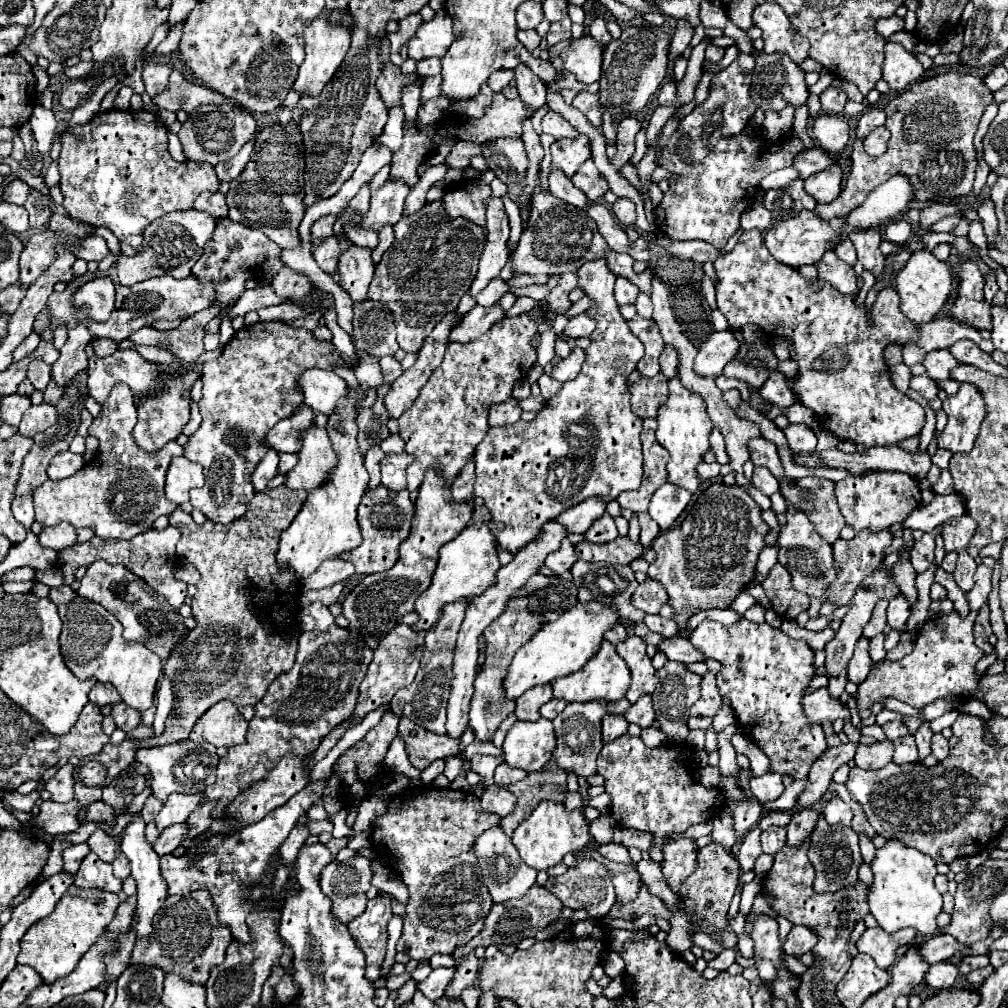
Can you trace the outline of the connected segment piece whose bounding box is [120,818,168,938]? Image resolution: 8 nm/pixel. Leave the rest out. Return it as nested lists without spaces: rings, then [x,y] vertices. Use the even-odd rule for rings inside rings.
[[[132,818],[130,824],[124,828],[122,832],[122,842],[120,842],[120,850],[128,856],[130,860],[130,868],[132,868],[132,878],[136,880],[136,886],[138,886],[138,904],[136,904],[136,912],[134,912],[134,918],[136,918],[136,934],[138,938],[142,936],[148,936],[148,932],[152,932],[152,916],[158,912],[160,904],[164,904],[166,900],[166,880],[162,878],[160,874],[160,864],[158,864],[158,854],[152,850],[150,842],[146,840],[144,836],[144,820],[142,818]]]

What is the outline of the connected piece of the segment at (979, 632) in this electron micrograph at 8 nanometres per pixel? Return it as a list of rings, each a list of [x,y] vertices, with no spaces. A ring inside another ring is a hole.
[[[984,604],[984,606],[978,610],[976,622],[974,622],[974,638],[976,638],[976,646],[982,648],[986,654],[992,652],[992,646],[990,646],[990,642],[988,642],[988,638],[990,638],[990,634],[992,634],[988,614],[990,614],[990,608],[988,608],[988,604]]]

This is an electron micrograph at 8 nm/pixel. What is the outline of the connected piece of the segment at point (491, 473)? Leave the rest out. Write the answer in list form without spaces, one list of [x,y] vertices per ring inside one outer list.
[[[592,260],[592,262],[584,262],[580,266],[580,270],[576,272],[578,274],[578,288],[592,300],[592,306],[588,308],[588,316],[596,322],[596,330],[590,334],[590,340],[592,344],[588,346],[586,350],[586,360],[582,364],[582,370],[580,374],[570,380],[570,382],[564,382],[560,392],[556,396],[552,396],[546,404],[546,410],[542,410],[532,422],[516,422],[512,426],[502,426],[502,428],[490,428],[488,434],[484,436],[484,440],[476,446],[476,482],[474,482],[474,496],[482,496],[484,498],[484,504],[486,508],[490,510],[490,522],[494,524],[504,524],[504,528],[492,528],[492,534],[496,534],[496,540],[500,544],[500,548],[516,554],[520,548],[524,548],[524,544],[528,544],[534,536],[538,536],[540,528],[550,520],[550,518],[556,518],[562,510],[566,508],[572,508],[576,504],[580,504],[582,500],[590,498],[590,496],[600,496],[604,502],[610,502],[610,500],[616,500],[620,492],[626,492],[626,490],[636,490],[640,486],[640,480],[642,480],[642,444],[640,444],[640,432],[642,432],[642,418],[636,416],[630,408],[630,392],[628,392],[628,376],[636,370],[636,364],[638,360],[642,358],[644,354],[644,348],[640,344],[640,340],[636,340],[636,336],[632,336],[626,320],[620,316],[618,312],[618,304],[614,300],[614,280],[616,276],[612,272],[608,272],[608,268],[604,268],[604,260]]]

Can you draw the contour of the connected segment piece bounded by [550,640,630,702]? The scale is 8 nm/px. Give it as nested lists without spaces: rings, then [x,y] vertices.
[[[602,640],[600,644],[600,652],[596,656],[592,656],[578,672],[568,674],[564,678],[556,678],[550,682],[552,692],[556,698],[564,698],[568,702],[588,702],[588,700],[620,700],[624,698],[628,686],[630,686],[630,670],[626,666],[626,662],[618,656],[616,648],[608,642]]]

